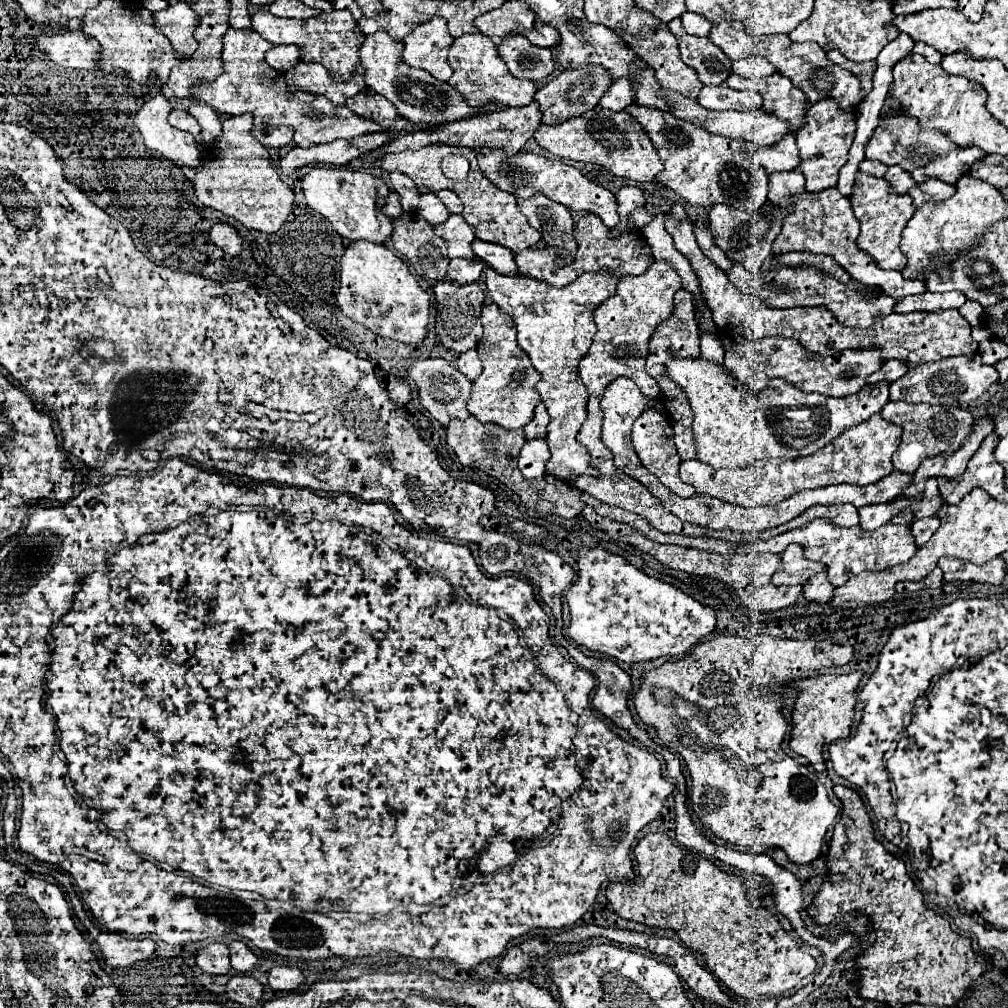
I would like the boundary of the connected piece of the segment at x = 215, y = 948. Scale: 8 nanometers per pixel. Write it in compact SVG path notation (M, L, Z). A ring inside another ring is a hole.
M219 942L209 944L197 954L197 966L207 974L229 974L231 962L229 962L227 946Z

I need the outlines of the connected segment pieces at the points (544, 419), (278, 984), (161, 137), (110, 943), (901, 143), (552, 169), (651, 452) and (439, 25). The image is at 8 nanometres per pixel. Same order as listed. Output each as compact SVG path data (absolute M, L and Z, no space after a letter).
M539 402L535 406L535 416L533 420L523 428L525 432L525 440L535 440L535 438L545 438L545 428L551 422L551 418L547 416L547 408L543 402Z
M277 966L269 972L269 986L273 990L295 992L303 980L305 976L297 966Z
M151 76L151 86L149 86L149 98L145 100L143 108L139 110L139 114L135 116L137 120L137 128L145 140L145 146L151 148L151 150L157 150L161 152L163 156L167 156L167 160L171 160L175 166L201 166L201 148L197 146L195 138L187 132L181 132L177 128L173 128L169 122L167 122L167 116L171 112L171 106L167 102L167 98L161 94L161 92L153 92L153 90L159 90L159 86L155 86L155 76Z
M101 932L95 940L109 966L131 966L139 960L151 958L155 942L151 938L125 938L117 932Z
M895 116L895 118L881 118L879 128L875 130L875 136L869 140L865 148L867 160L879 160L887 166L901 166L905 172L909 172L917 184L923 184L929 178L945 180L947 184L955 184L961 176L965 176L971 166L987 156L977 146L959 146L953 140L947 138L943 130L923 130L919 126L919 120L911 116Z
M481 146L477 160L479 160L481 174L487 176L487 180L491 184L495 184L501 190L511 192L513 196L517 196L521 200L531 198L535 194L543 194L549 200L563 204L571 212L593 212L605 222L607 228L615 228L615 222L619 218L615 196L609 190L605 190L603 186L587 180L577 168L573 168L561 160L549 160L549 158L533 154L533 152L505 154L501 148L491 148L491 146Z
M647 410L637 422L633 423L631 437L633 448L635 448L637 456L641 456L643 466L651 474L655 474L661 480L661 484L665 484L671 492L675 492L677 496L693 496L695 490L679 480L677 470L679 470L681 460L679 460L679 454L675 452L675 444L671 440L671 432L673 432L671 424L657 410Z
M431 18L415 26L413 32L405 38L403 62L427 70L439 82L447 82L453 74L447 62L451 44L453 36L447 30L447 22L443 18Z

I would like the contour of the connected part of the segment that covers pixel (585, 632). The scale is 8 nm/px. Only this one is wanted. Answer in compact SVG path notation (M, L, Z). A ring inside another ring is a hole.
M603 548L577 560L577 580L567 592L571 624L567 636L579 646L623 662L683 656L715 628L715 612L671 584L651 578Z

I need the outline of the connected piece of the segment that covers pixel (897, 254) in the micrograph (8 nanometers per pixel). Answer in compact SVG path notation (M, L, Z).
M857 172L857 180L853 186L853 194L851 194L851 208L855 218L861 224L861 232L857 238L857 244L863 252L867 252L875 264L883 270L903 270L907 264L905 254L899 248L901 242L901 232L907 226L907 222L911 220L913 212L917 210L913 206L913 200L909 194L897 194L893 190L893 186L885 180L885 178L875 178L863 172Z

